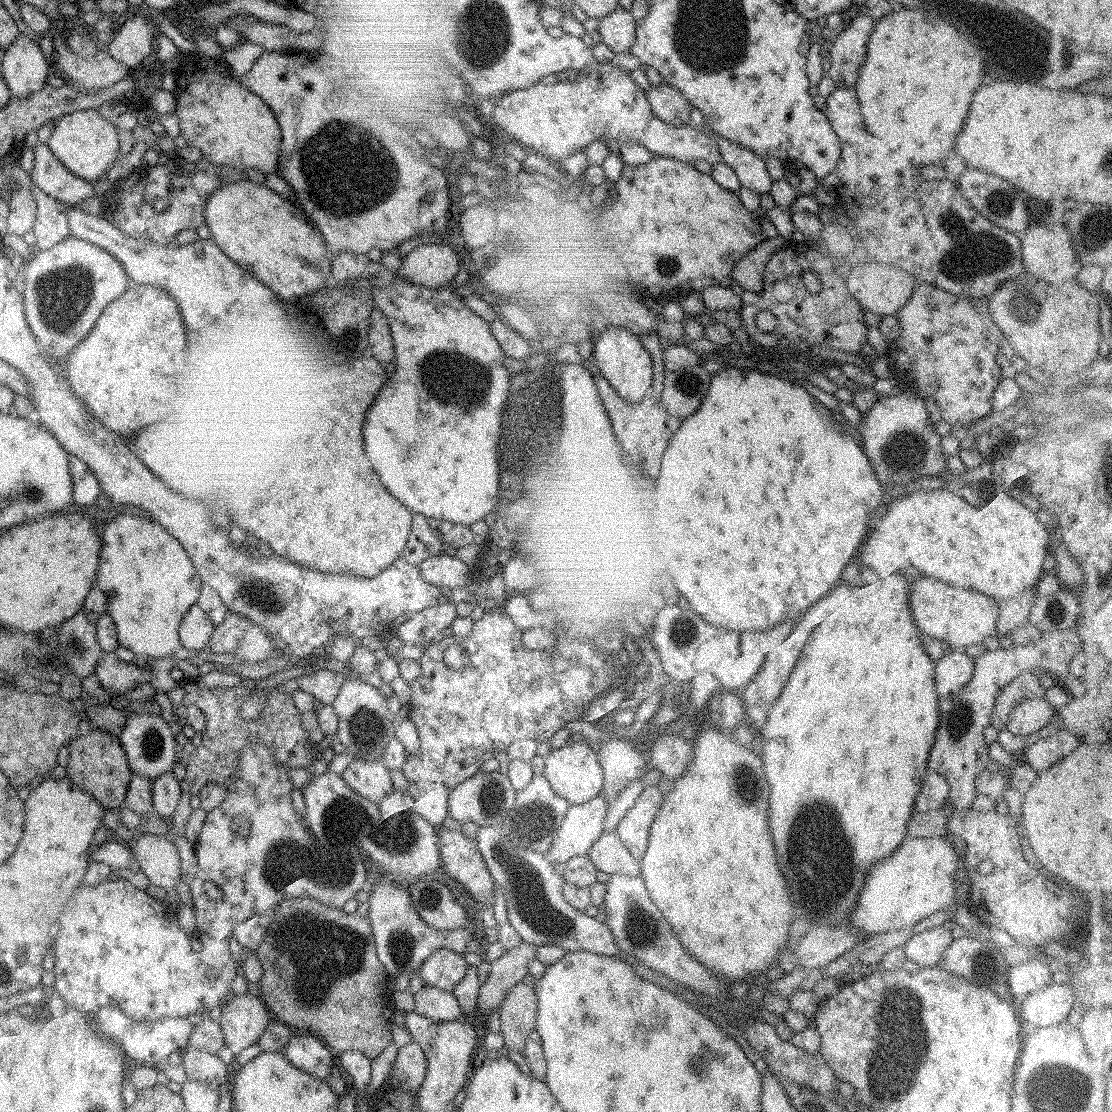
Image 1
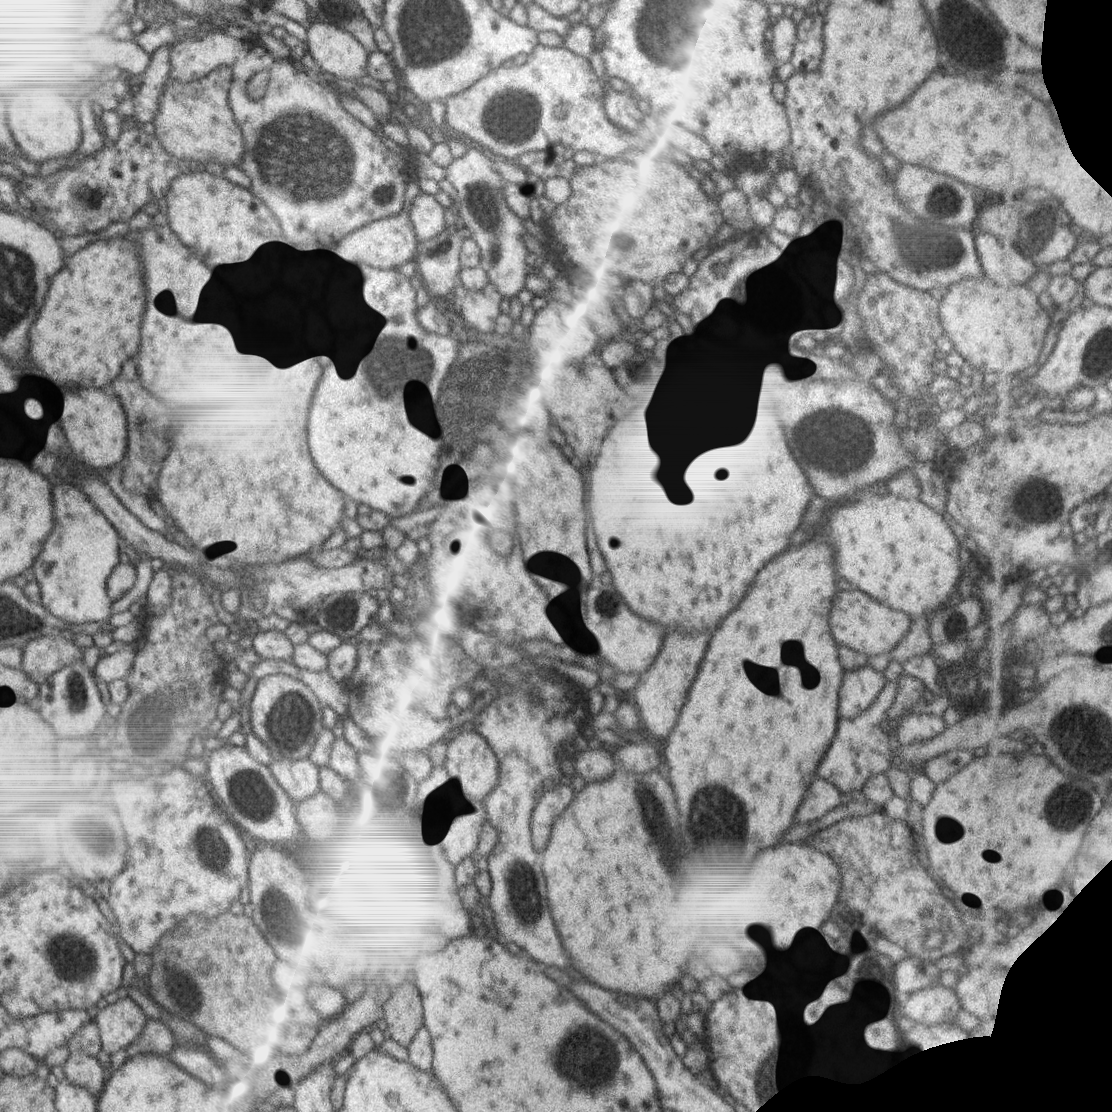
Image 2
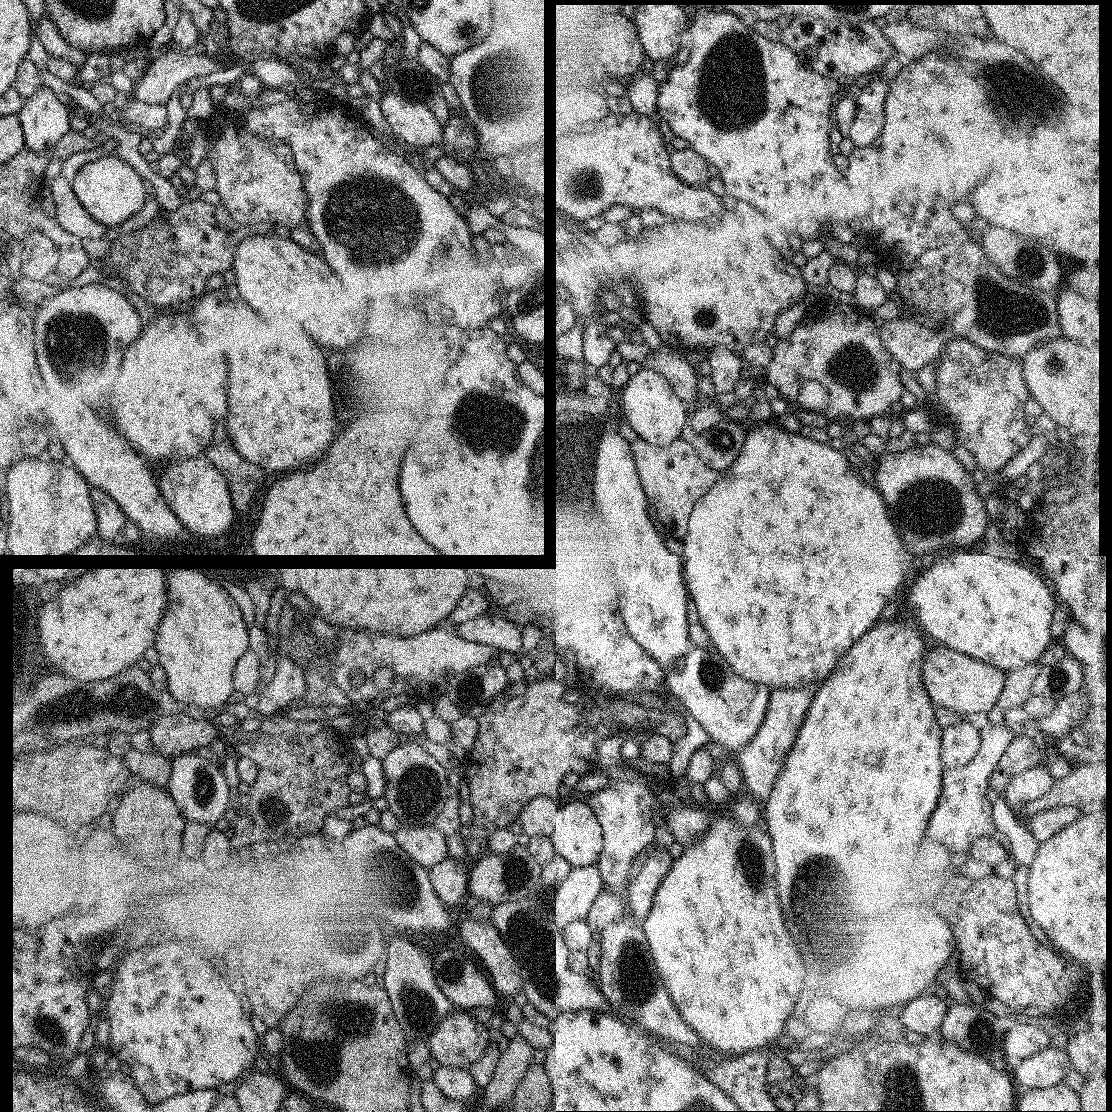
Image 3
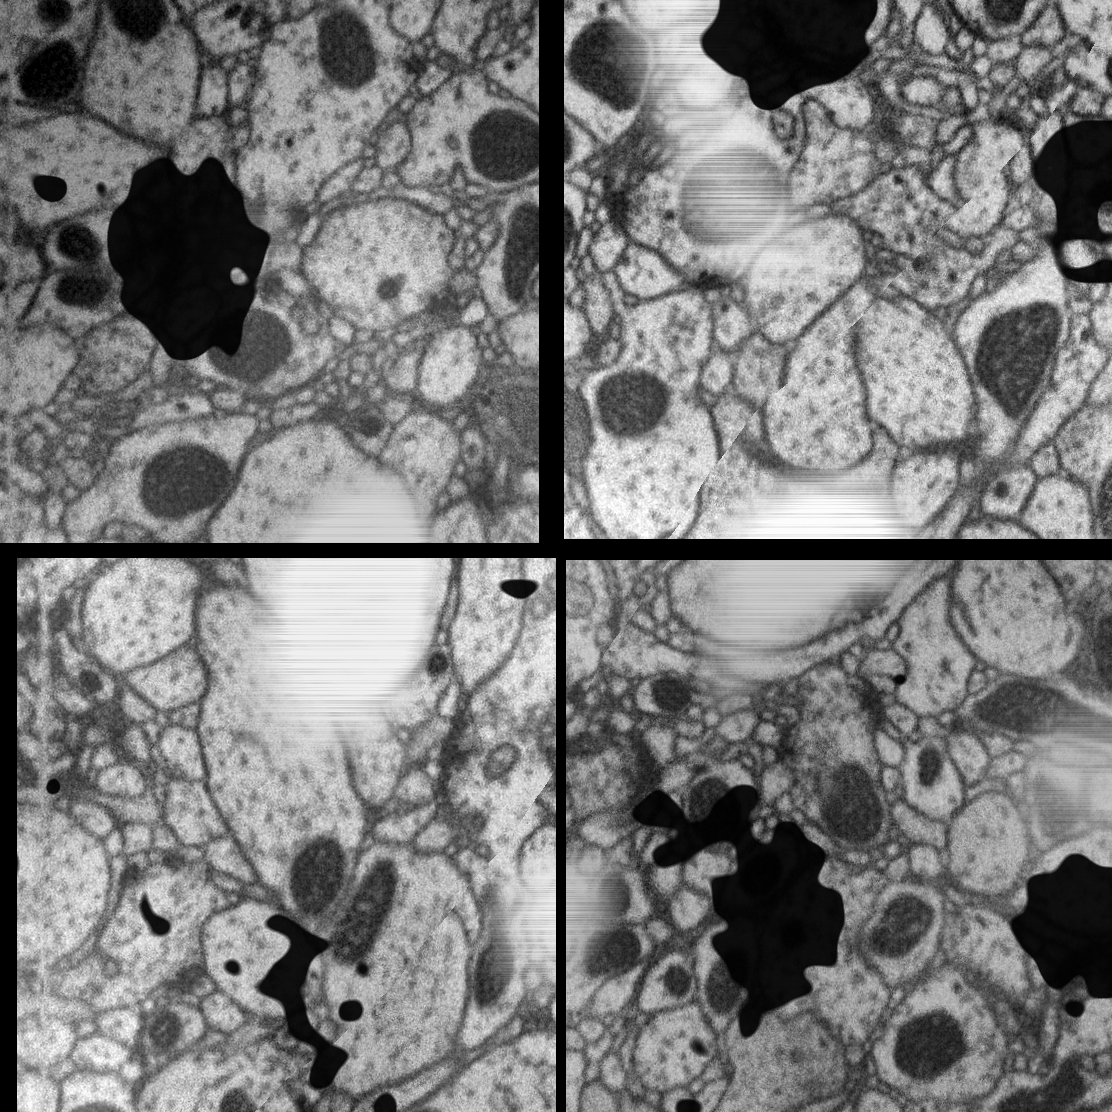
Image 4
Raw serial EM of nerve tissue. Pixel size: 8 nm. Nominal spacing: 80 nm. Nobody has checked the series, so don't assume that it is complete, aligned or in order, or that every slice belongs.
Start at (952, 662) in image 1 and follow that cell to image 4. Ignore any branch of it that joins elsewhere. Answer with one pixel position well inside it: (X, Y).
(180, 747)

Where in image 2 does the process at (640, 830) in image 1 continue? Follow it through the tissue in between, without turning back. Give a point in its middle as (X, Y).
(553, 803)

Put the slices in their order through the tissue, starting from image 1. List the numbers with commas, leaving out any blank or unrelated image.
1, 3, 2, 4

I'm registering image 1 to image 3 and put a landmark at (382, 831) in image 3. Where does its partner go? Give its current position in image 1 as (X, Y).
(330, 775)

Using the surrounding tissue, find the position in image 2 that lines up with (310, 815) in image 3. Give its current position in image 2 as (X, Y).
(182, 736)

